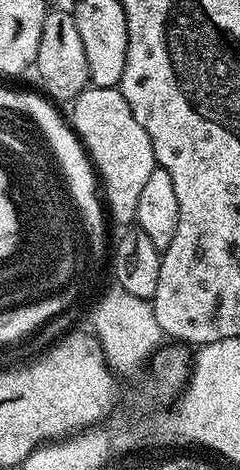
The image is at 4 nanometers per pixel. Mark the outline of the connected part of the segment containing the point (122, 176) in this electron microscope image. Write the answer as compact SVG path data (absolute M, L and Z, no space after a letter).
M87 86L86 90L81 91L77 99L73 100L72 107L72 128L97 172L109 218L114 218L118 223L133 224L140 193L156 166L148 133L144 133L140 121L136 121L128 101L124 101L118 87Z

